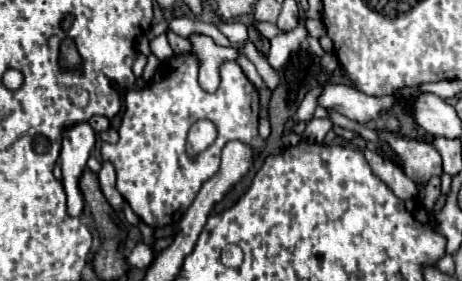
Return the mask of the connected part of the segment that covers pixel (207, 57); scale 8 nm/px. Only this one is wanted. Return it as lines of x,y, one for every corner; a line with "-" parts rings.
192,34
192,52
200,60
200,88
204,92
214,92
220,82
218,66
224,60
236,60
238,52
234,48
218,46
210,36
204,34

